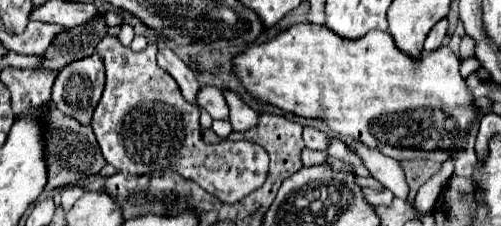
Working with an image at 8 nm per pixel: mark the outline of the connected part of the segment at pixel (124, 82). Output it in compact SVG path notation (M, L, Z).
M106 35L96 45L96 53L102 57L102 63L106 67L106 89L94 111L92 129L108 165L112 165L116 171L126 171L132 175L148 175L156 171L180 173L182 177L196 181L202 189L216 195L224 203L240 201L266 181L268 153L264 147L250 141L222 141L216 145L208 145L202 141L200 107L186 101L174 77L158 67L154 41L148 43L146 51L134 53L130 47L124 47L118 37Z

